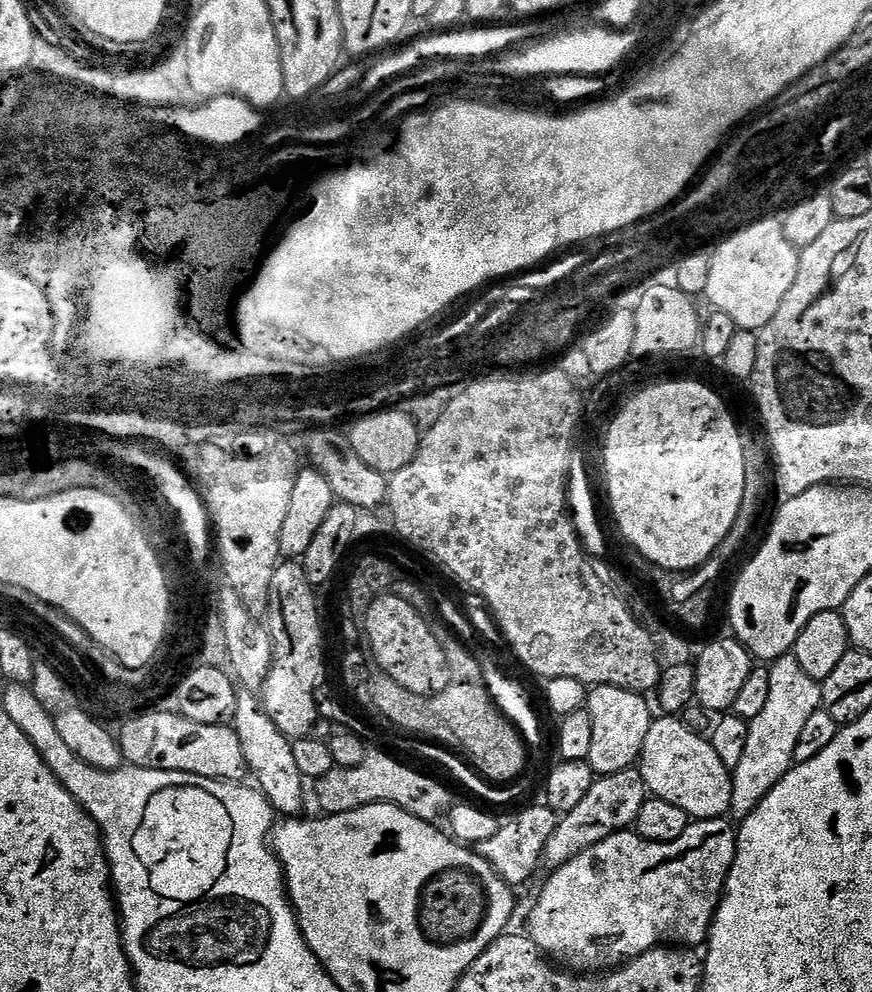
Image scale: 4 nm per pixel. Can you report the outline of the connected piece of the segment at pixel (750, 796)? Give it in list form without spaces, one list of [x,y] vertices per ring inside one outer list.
[[[789,654],[771,662],[770,699],[762,714],[754,718],[748,726],[746,751],[742,753],[742,762],[732,772],[732,811],[737,821],[743,822],[753,810],[778,786],[778,782],[794,766],[794,746],[806,726],[810,714],[821,711],[821,681],[810,678],[802,666],[798,666],[795,656]]]

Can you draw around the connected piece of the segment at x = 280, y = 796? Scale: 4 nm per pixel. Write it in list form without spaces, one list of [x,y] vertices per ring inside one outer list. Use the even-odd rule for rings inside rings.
[[[240,690],[236,693],[237,708],[230,726],[238,734],[238,742],[242,742],[242,754],[246,758],[251,779],[255,787],[272,806],[273,813],[284,818],[296,818],[304,808],[304,775],[298,770],[298,762],[294,759],[292,741],[274,726],[274,722],[266,714],[261,697],[257,693]]]

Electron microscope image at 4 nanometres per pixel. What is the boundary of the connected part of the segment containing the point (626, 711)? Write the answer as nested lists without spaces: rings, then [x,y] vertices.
[[[597,684],[587,693],[586,711],[590,714],[590,722],[594,726],[587,762],[597,777],[625,772],[639,761],[646,734],[650,734],[654,719],[654,713],[648,709],[644,700],[647,699],[641,693],[631,692],[613,684]]]

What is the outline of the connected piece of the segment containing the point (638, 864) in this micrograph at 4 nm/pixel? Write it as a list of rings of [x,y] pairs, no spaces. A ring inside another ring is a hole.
[[[724,818],[697,820],[689,823],[682,838],[665,844],[643,840],[635,831],[625,830],[582,850],[549,875],[552,877],[545,882],[528,916],[526,934],[545,957],[576,974],[615,969],[652,948],[703,945],[736,857],[737,829],[728,822]]]

